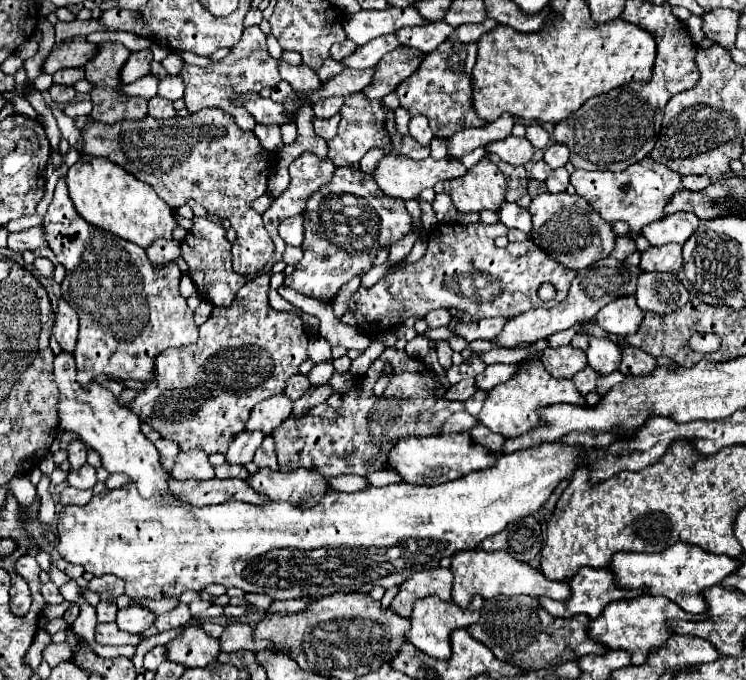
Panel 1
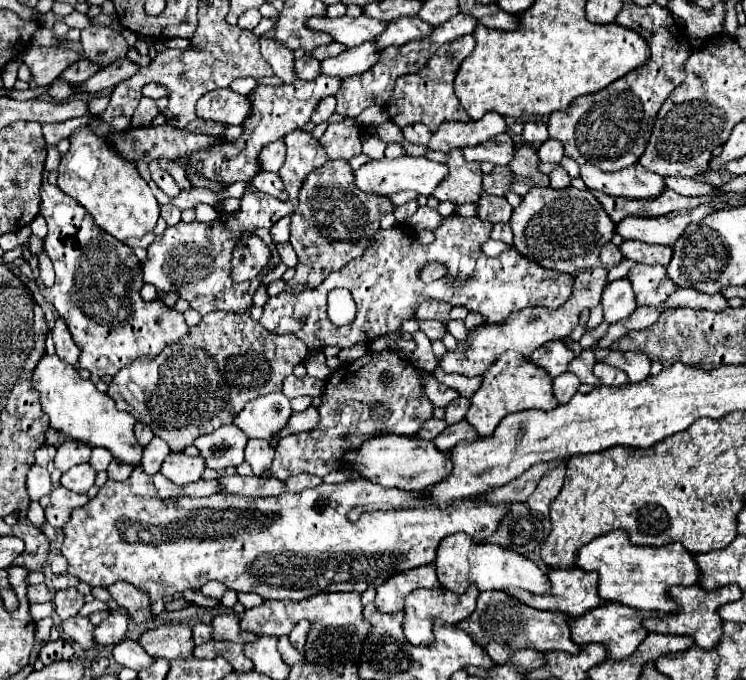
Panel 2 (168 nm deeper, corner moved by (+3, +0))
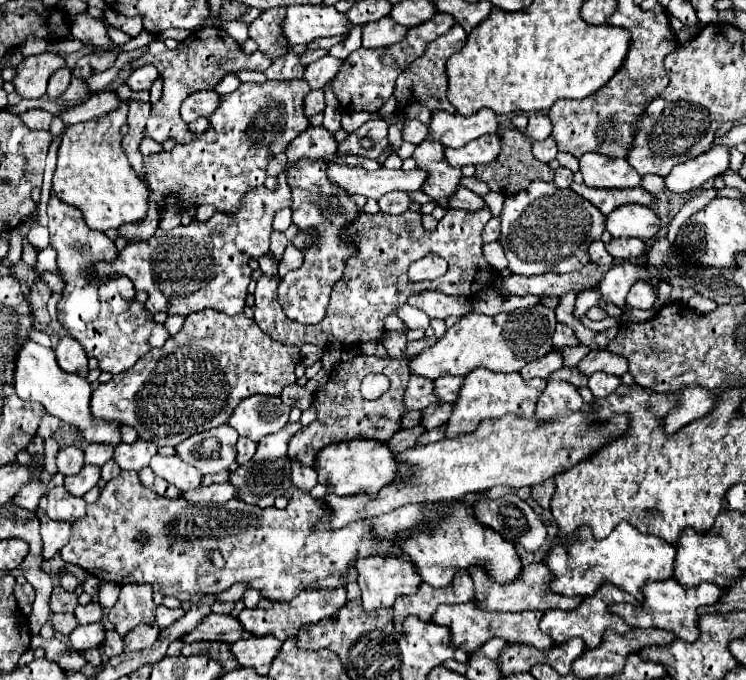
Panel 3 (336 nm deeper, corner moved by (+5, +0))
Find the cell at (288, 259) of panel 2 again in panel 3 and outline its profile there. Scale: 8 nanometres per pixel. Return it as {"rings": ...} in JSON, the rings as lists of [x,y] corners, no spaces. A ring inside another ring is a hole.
{"rings":[[[272,231],[272,235],[270,235],[270,251],[274,253],[276,259],[282,259],[282,253],[284,253],[286,245],[288,245],[286,235],[282,231]]]}

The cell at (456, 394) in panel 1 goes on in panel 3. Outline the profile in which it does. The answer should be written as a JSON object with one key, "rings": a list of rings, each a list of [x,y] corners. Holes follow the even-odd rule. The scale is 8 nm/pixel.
{"rings":[[[410,377],[408,387],[404,391],[404,407],[408,411],[422,411],[428,405],[436,403],[438,399],[434,397],[434,383],[424,381],[424,377]]]}

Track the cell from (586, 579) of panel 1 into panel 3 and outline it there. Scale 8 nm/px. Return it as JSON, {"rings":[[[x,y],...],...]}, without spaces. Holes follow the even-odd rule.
{"rings":[[[532,563],[532,565],[524,567],[520,577],[512,583],[498,583],[494,579],[490,579],[484,567],[470,567],[468,573],[474,581],[474,601],[484,611],[504,611],[504,613],[548,611],[548,609],[572,611],[582,601],[582,597],[566,597],[566,595],[556,595],[556,593],[548,591],[548,581],[552,579],[552,575],[550,575],[550,571],[546,569],[544,563]]]}

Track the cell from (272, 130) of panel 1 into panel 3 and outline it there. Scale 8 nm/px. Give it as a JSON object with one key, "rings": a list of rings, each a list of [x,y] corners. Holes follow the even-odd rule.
{"rings":[[[278,153],[278,155],[270,161],[270,165],[268,165],[268,175],[270,175],[270,177],[278,177],[278,175],[284,171],[286,163],[288,163],[286,155],[284,155],[284,153]]]}

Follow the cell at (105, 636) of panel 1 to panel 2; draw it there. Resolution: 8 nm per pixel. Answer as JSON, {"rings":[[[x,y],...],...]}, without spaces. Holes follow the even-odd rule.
{"rings":[[[76,615],[72,619],[66,619],[66,621],[62,621],[62,629],[82,649],[94,649],[96,647],[96,641],[94,641],[94,629],[96,627],[86,617]]]}

